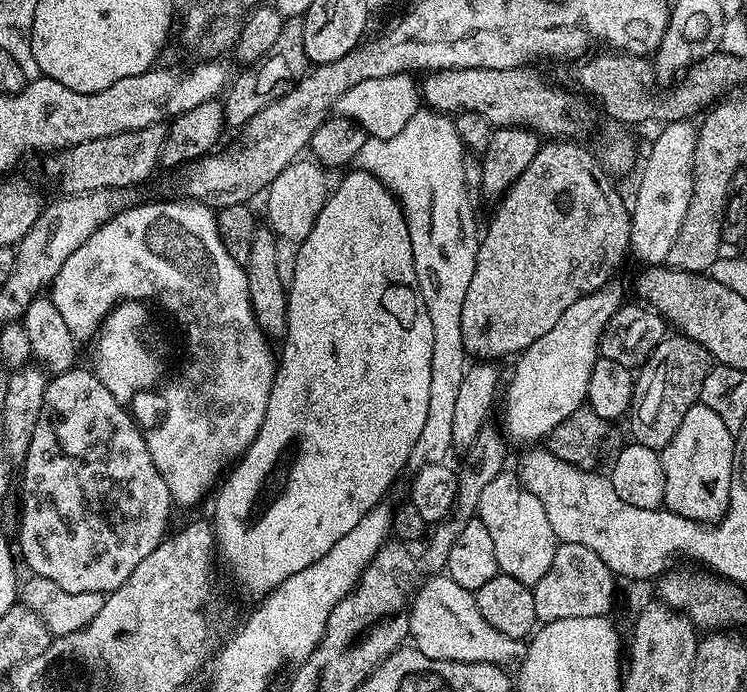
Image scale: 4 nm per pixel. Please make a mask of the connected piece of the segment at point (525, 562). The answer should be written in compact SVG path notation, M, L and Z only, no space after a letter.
M505 470L498 474L498 478L491 479L486 490L482 490L476 510L482 526L486 526L494 541L494 554L498 557L501 573L518 578L518 582L529 586L537 584L542 574L550 570L558 543L542 502L530 494L515 471Z

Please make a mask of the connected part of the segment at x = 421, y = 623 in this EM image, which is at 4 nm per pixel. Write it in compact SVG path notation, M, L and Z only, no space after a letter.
M447 574L429 575L417 587L408 609L408 631L414 647L426 654L426 658L435 660L482 660L509 666L515 665L526 651L524 640L515 640L510 634L502 634L502 630L494 630L482 618L475 595L458 586Z

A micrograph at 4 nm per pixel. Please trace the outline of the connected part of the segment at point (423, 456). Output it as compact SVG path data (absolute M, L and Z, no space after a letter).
M421 110L414 114L414 118L410 118L410 122L406 122L406 126L402 126L402 130L398 130L398 134L394 134L394 138L371 137L362 146L358 157L359 167L374 174L399 199L400 209L404 211L410 230L418 286L430 314L430 326L434 326L434 354L430 358L430 406L426 409L422 434L418 434L418 442L412 451L413 457L425 464L447 461L448 452L453 451L454 406L462 383L462 374L470 363L470 355L463 348L462 302L465 301L466 290L469 289L470 278L473 277L481 233L478 230L476 232L476 216L472 213L474 204L468 198L466 182L463 181L462 162L465 153L464 143L458 138L456 122L451 115L435 110Z

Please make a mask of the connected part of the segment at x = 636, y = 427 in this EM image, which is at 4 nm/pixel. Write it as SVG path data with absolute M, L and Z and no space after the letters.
M683 334L673 335L665 335L639 369L630 410L630 416L633 416L630 422L631 439L656 451L669 444L690 406L699 401L702 382L710 367L710 357L704 347Z

